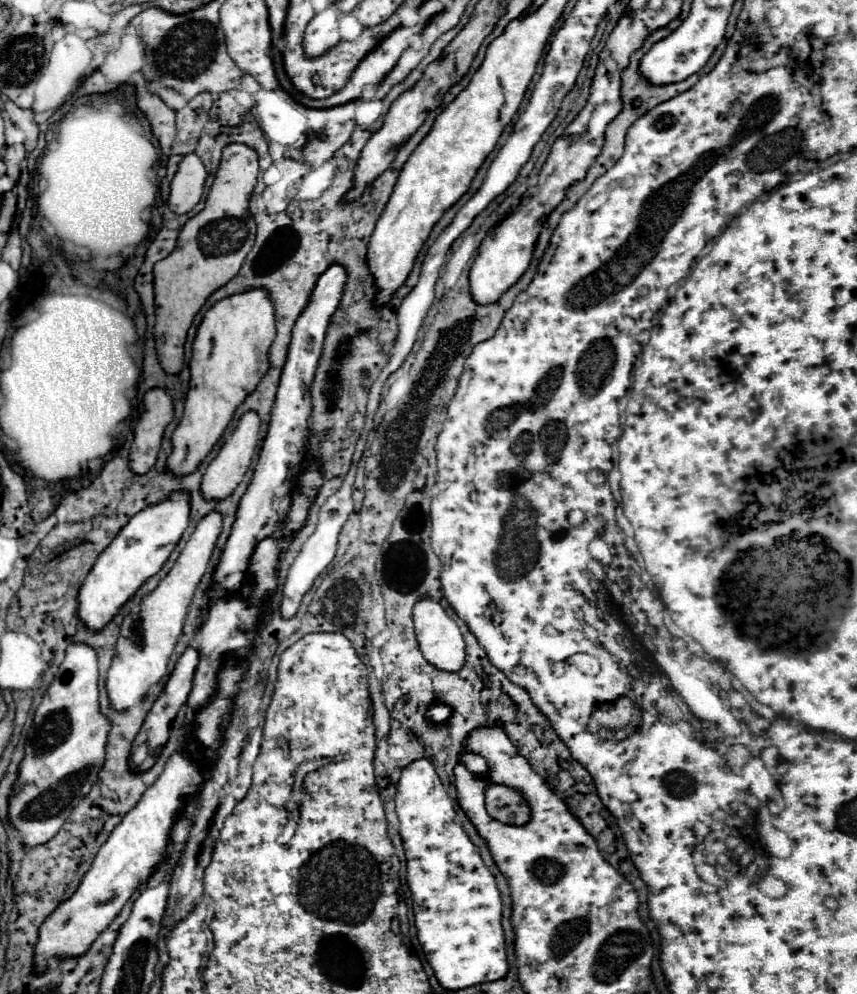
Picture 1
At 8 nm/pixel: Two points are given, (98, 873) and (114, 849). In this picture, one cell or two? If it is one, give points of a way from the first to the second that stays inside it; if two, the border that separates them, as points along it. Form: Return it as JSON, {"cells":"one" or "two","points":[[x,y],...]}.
{"cells":"one","points":[[107,868]]}

